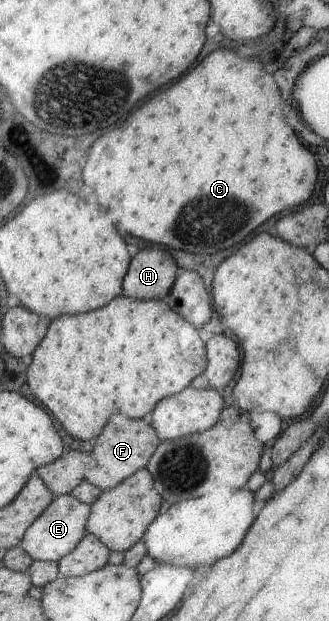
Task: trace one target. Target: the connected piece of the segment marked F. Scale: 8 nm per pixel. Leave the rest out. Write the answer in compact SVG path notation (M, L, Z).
M121 413L110 415L101 433L93 439L89 454L95 465L83 472L84 479L101 492L111 489L138 469L145 468L159 442L154 429L142 420L132 420Z

